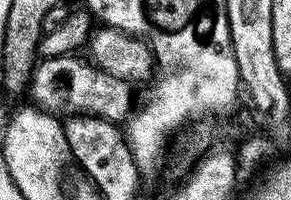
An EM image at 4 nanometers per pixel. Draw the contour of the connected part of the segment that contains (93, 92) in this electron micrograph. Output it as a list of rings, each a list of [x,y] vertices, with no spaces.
[[[75,53],[39,60],[36,68],[32,71],[32,79],[28,83],[27,94],[32,95],[31,102],[39,107],[41,111],[61,113],[60,111],[69,110],[68,112],[77,115],[101,115],[101,117],[109,119],[114,124],[127,120],[134,110],[134,102],[132,103],[133,84],[127,79],[116,79],[110,73],[98,69],[87,58],[81,57],[79,59],[80,57],[79,54]]]

